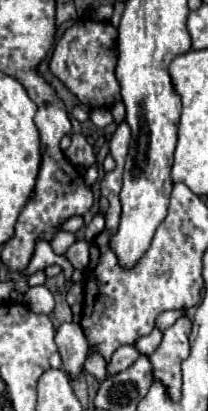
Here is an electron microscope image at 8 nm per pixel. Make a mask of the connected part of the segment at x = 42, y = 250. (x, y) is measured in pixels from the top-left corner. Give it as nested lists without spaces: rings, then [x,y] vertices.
[[[40,240],[40,242],[36,244],[36,252],[34,252],[34,256],[32,256],[32,260],[30,260],[28,268],[24,270],[24,276],[30,276],[32,272],[36,272],[36,270],[42,270],[42,268],[46,268],[46,266],[52,266],[52,264],[58,264],[58,266],[62,266],[66,280],[71,280],[74,267],[70,264],[70,262],[68,262],[68,260],[66,260],[66,258],[64,258],[64,256],[58,256],[58,254],[54,254],[54,252],[52,252],[52,246],[50,246],[48,242]]]

